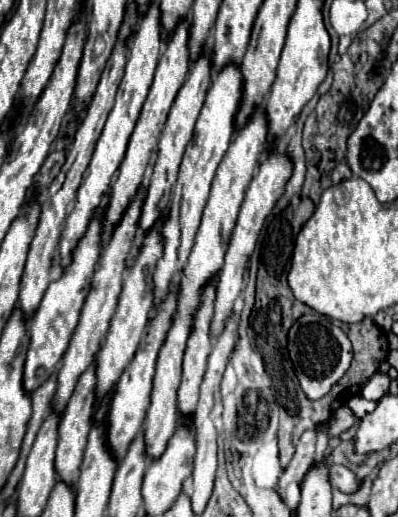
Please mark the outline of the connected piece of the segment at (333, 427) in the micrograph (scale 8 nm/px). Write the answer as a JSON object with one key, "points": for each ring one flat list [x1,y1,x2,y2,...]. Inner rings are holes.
{"points":[[342,405,342,407,338,407,336,409,336,413,328,419,328,427,324,427,326,429,326,433,328,433,328,437,332,439,332,437,340,437,344,431,348,431,352,425,354,425,354,413,352,413,352,409,348,407,348,405]]}

